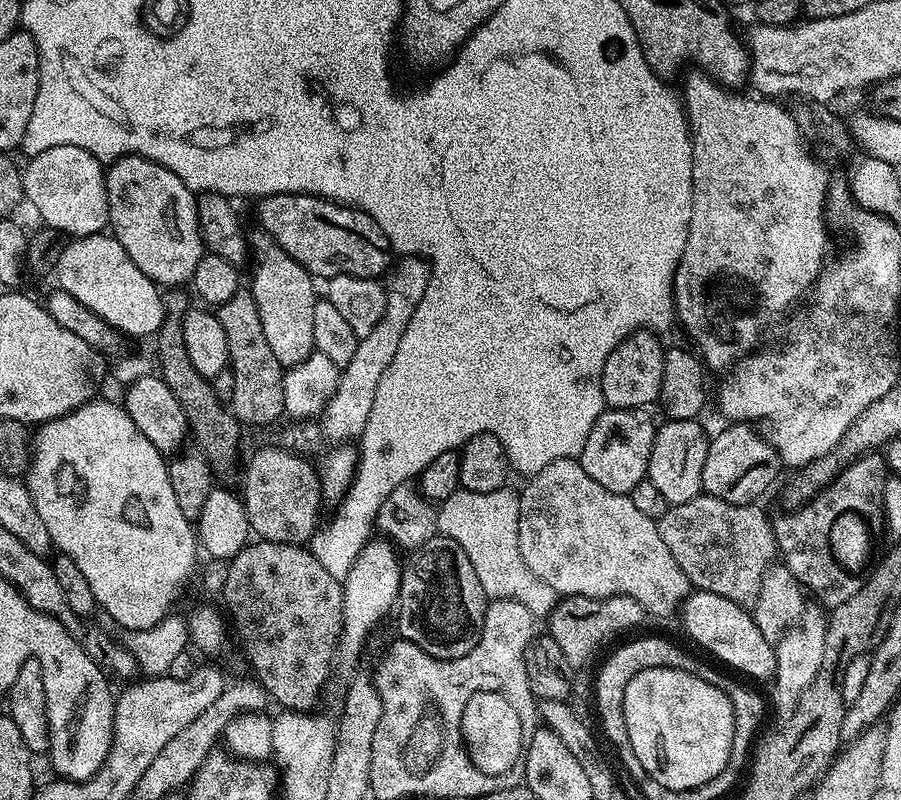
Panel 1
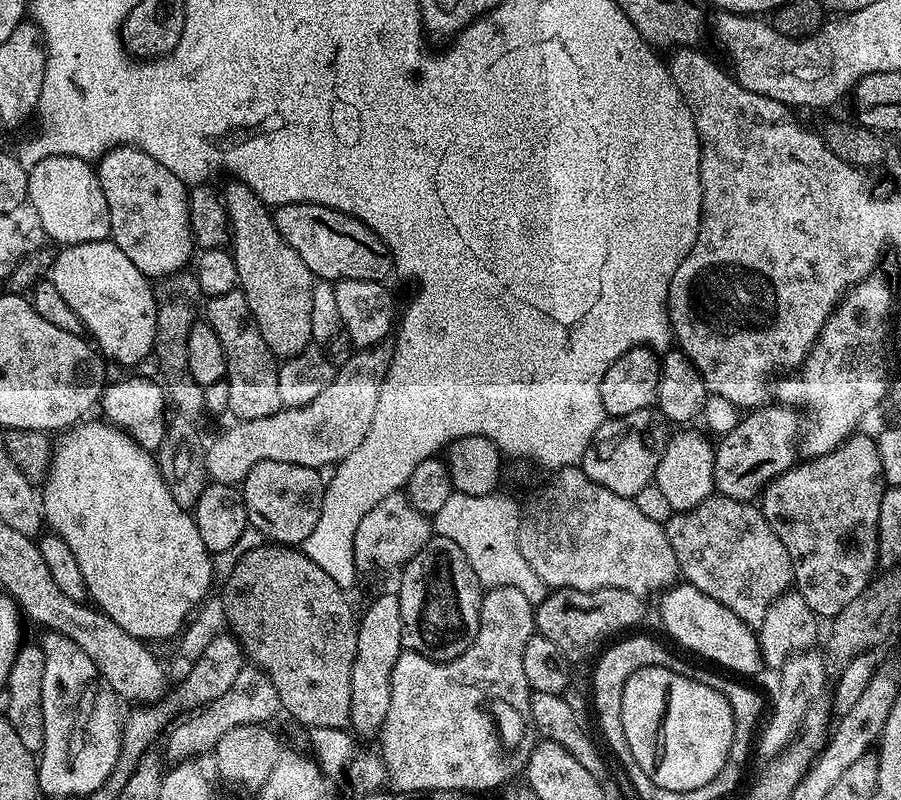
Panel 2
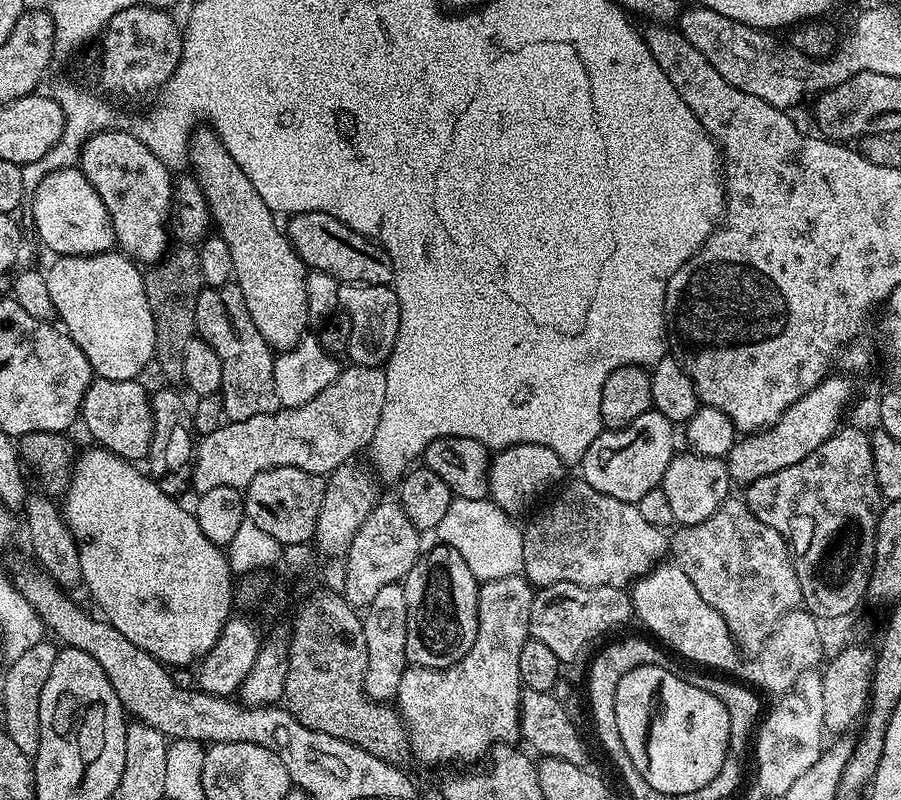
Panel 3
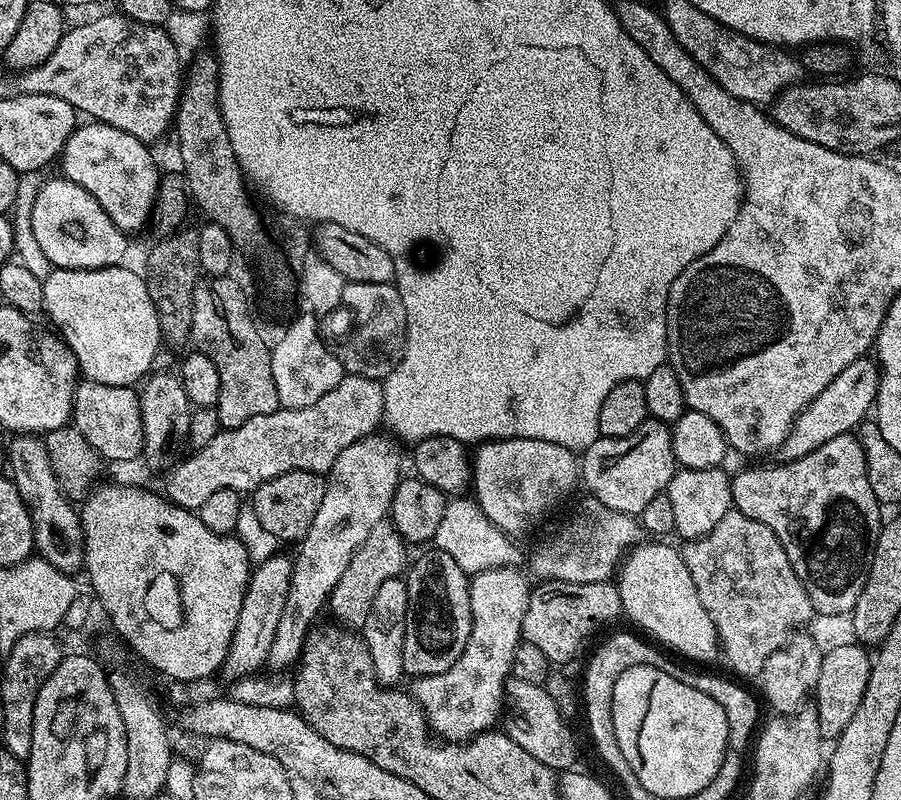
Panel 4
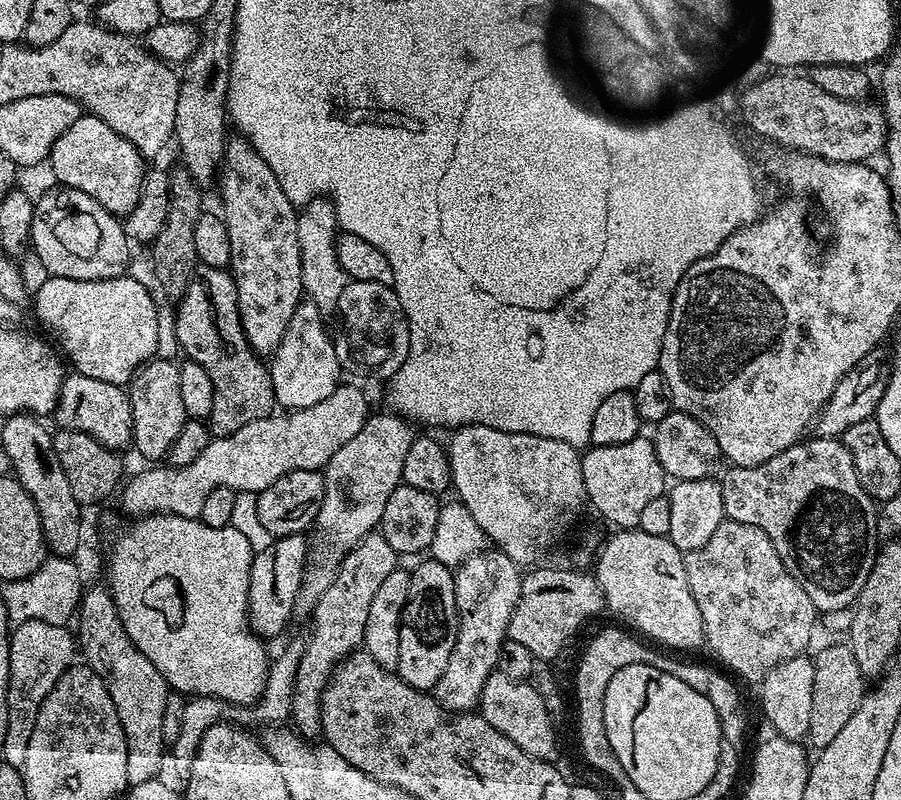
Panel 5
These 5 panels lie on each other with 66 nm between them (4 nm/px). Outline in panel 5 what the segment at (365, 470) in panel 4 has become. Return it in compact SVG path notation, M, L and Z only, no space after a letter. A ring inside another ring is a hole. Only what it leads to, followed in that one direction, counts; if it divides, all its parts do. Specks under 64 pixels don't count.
M391 410L380 412L377 416L376 413L369 415L362 430L358 430L358 434L354 434L354 438L350 438L350 442L346 442L346 446L342 446L342 450L338 450L338 454L334 454L334 458L330 458L330 462L324 465L324 497L316 515L316 537L311 537L310 540L308 563L304 569L304 581L298 590L298 598L294 602L293 617L311 617L318 598L322 598L322 594L326 594L326 590L330 590L330 586L336 581L336 571L340 569L344 557L356 549L360 541L366 539L371 532L379 529L382 510L386 510L390 494L394 494L394 490L404 479L402 466L414 439L412 428L413 425L409 421Z

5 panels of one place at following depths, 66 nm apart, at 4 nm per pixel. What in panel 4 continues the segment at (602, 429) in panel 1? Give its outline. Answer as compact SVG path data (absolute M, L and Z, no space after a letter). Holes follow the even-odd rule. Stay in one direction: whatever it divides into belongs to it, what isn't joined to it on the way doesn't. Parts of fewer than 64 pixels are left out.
M651 418L644 421L634 434L622 438L601 436L582 453L582 463L578 472L582 484L589 488L591 495L602 506L618 510L627 516L639 517L653 498L665 495L672 476L678 471L676 459L672 454L672 438L667 423Z

